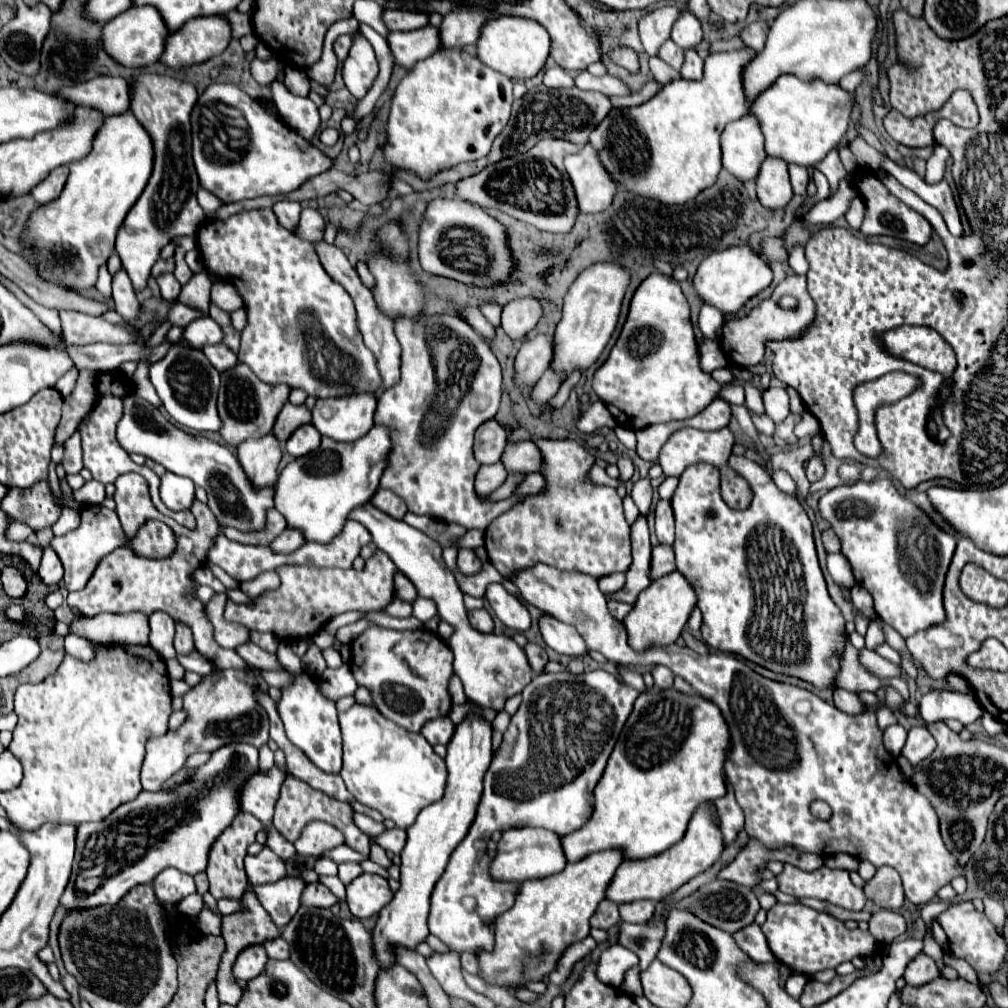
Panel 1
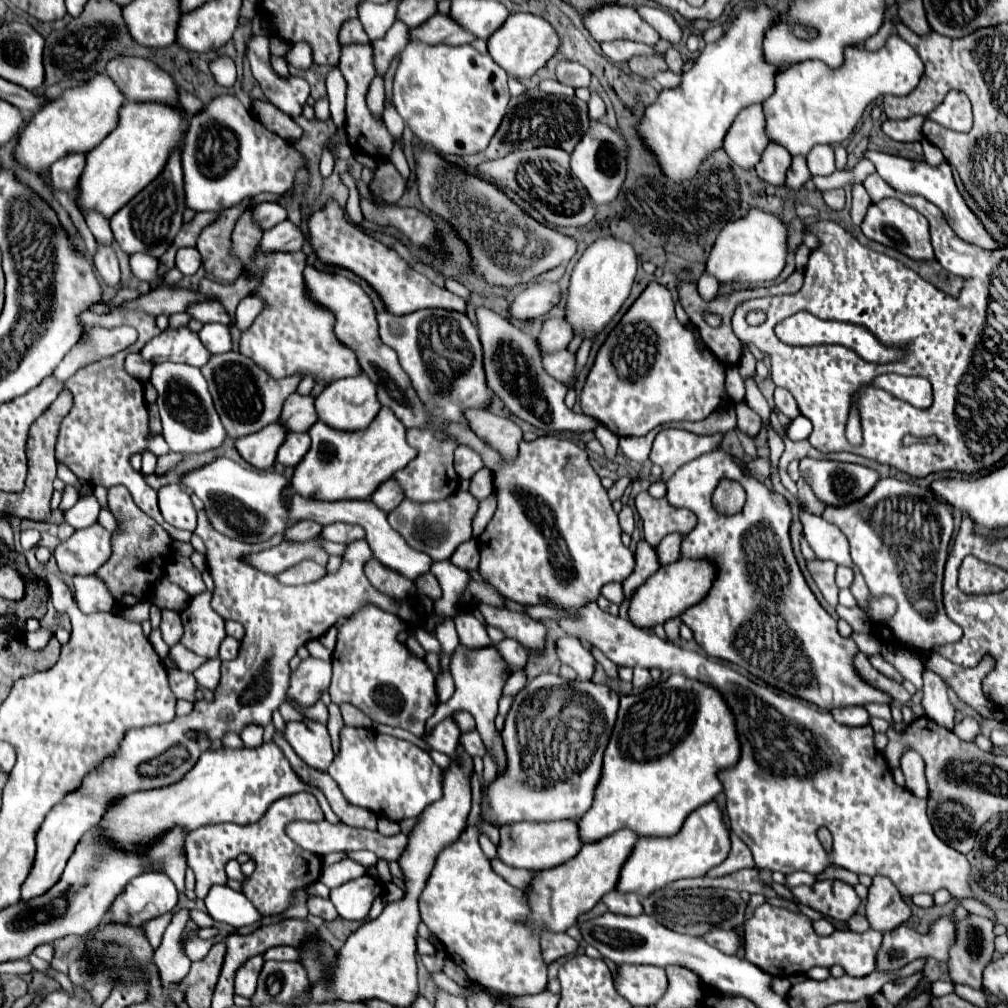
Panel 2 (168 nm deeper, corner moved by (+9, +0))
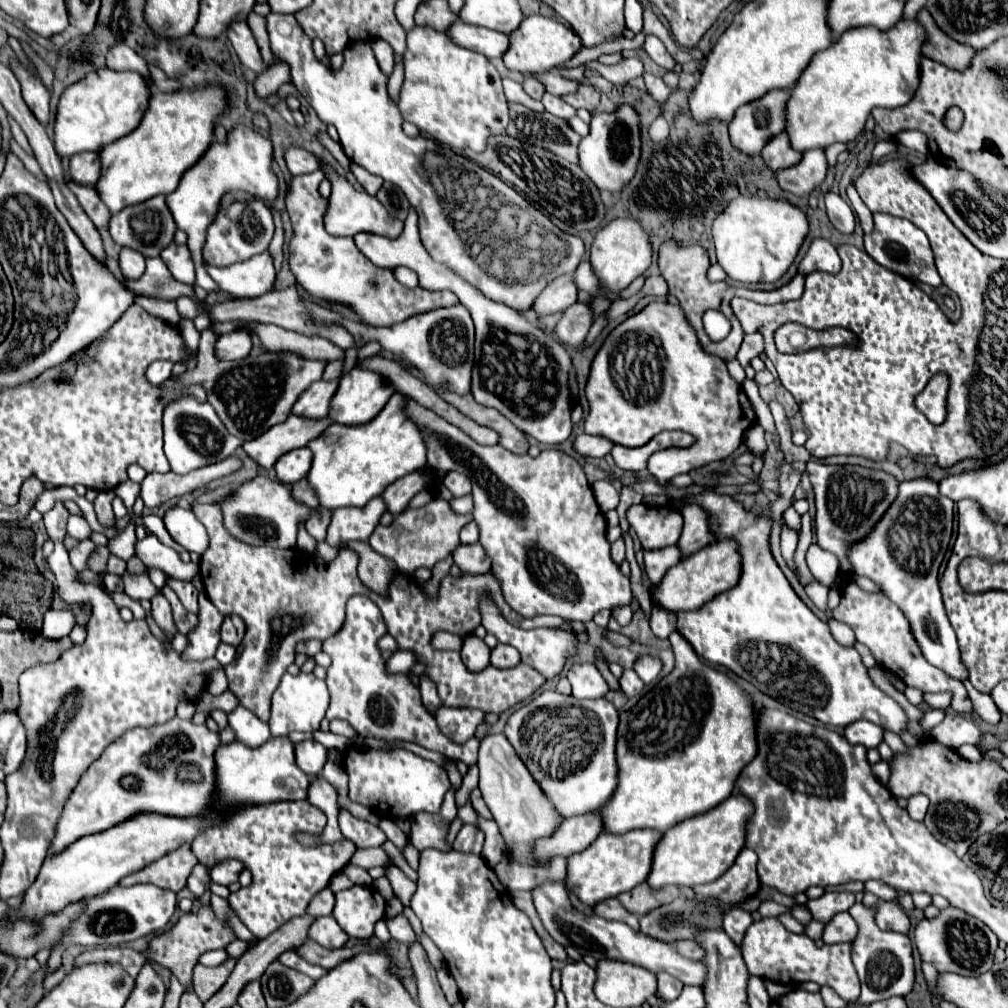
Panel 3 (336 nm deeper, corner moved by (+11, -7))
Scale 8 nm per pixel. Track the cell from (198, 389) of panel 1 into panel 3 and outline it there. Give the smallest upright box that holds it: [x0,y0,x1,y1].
[163,395,243,473]

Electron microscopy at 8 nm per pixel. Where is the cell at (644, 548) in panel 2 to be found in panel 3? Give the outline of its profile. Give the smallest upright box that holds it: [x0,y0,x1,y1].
[645,545,681,585]

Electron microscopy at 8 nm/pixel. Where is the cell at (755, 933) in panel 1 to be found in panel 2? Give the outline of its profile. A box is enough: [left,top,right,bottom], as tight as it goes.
[703,930,739,954]

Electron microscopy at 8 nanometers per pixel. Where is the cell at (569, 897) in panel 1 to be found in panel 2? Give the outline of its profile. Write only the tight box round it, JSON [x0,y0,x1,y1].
[527,830,639,932]

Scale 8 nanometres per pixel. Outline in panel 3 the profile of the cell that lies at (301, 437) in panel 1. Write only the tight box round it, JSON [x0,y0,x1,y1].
[275,447,311,485]

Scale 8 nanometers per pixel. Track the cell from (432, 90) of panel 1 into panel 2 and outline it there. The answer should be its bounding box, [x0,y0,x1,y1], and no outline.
[393,40,507,156]

